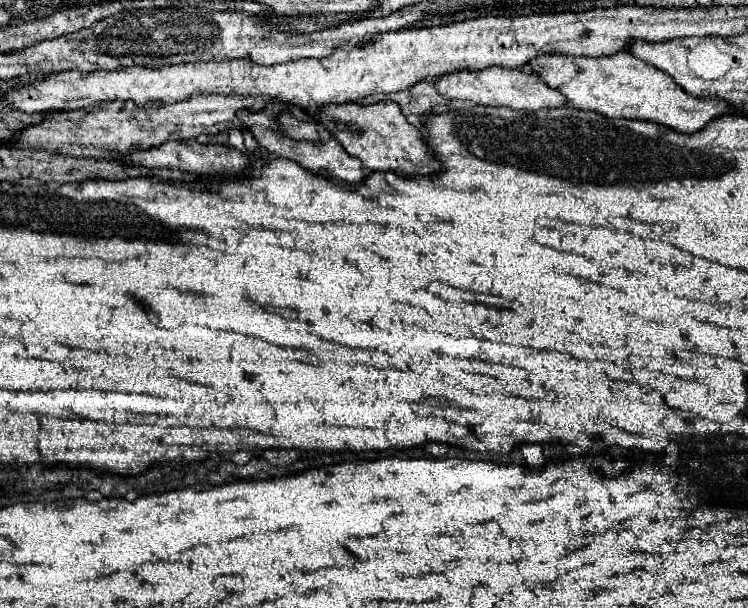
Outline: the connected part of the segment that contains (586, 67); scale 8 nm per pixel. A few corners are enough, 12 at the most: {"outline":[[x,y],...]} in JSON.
{"outline":[[628,51],[540,53],[568,107],[694,133],[730,111]]}

